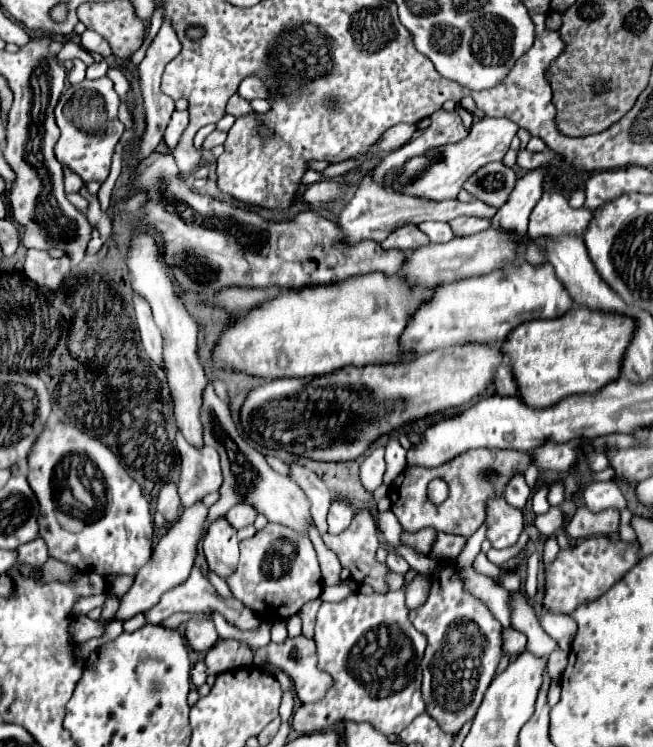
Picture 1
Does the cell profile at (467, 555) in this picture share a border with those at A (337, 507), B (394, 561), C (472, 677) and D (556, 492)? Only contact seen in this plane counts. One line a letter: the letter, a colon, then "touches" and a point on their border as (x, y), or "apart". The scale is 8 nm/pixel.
A: apart
B: apart
C: touches (477, 598)
D: apart

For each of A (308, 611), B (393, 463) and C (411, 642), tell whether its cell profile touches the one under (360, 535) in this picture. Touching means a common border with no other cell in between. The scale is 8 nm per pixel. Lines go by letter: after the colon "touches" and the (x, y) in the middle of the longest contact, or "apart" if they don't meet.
A: apart
B: apart
C: touches (379, 592)

